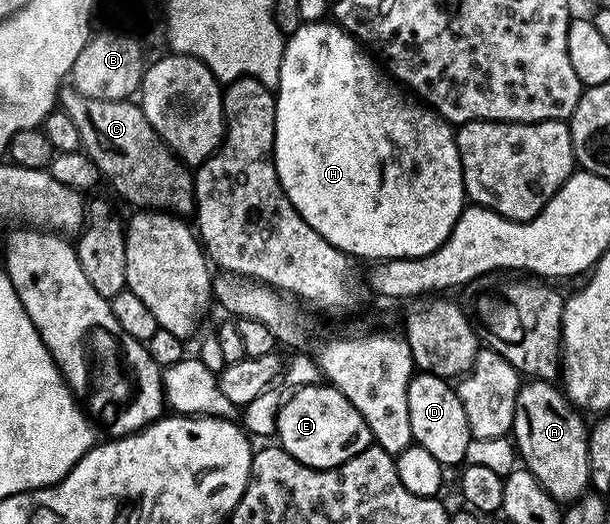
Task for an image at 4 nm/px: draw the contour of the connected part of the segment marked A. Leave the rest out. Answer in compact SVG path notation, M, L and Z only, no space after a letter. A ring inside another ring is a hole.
M528 381L516 398L516 412L512 422L511 438L523 466L532 472L541 485L557 501L575 501L589 490L588 481L588 427L580 421L581 412L566 398L559 386L548 381Z

